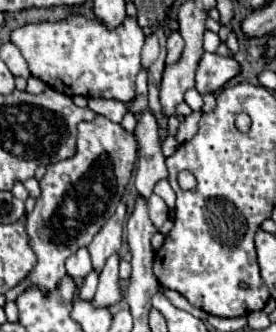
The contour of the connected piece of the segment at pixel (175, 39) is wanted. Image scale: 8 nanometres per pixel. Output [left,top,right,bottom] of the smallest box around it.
[166,31,184,63]

